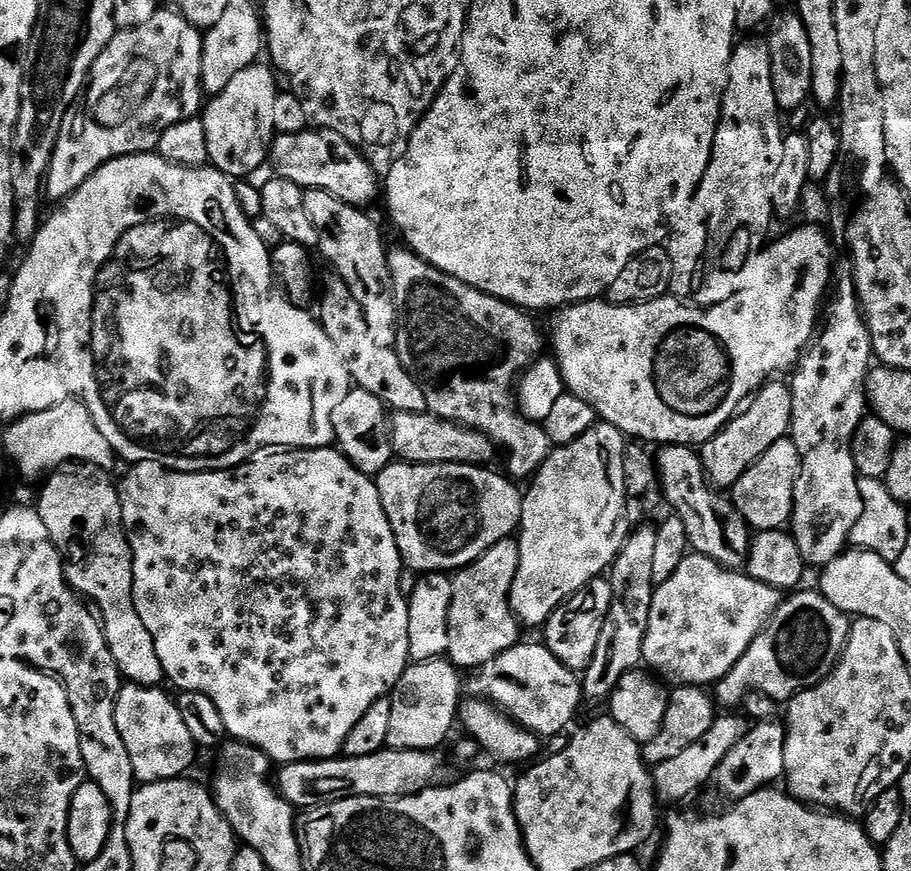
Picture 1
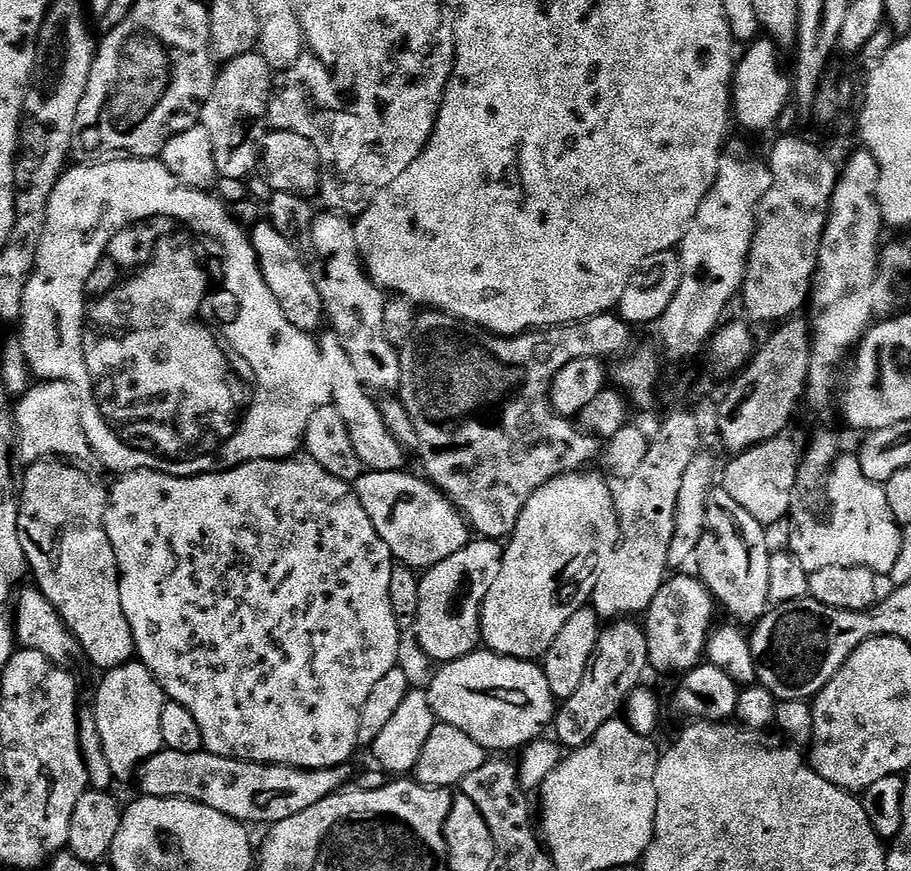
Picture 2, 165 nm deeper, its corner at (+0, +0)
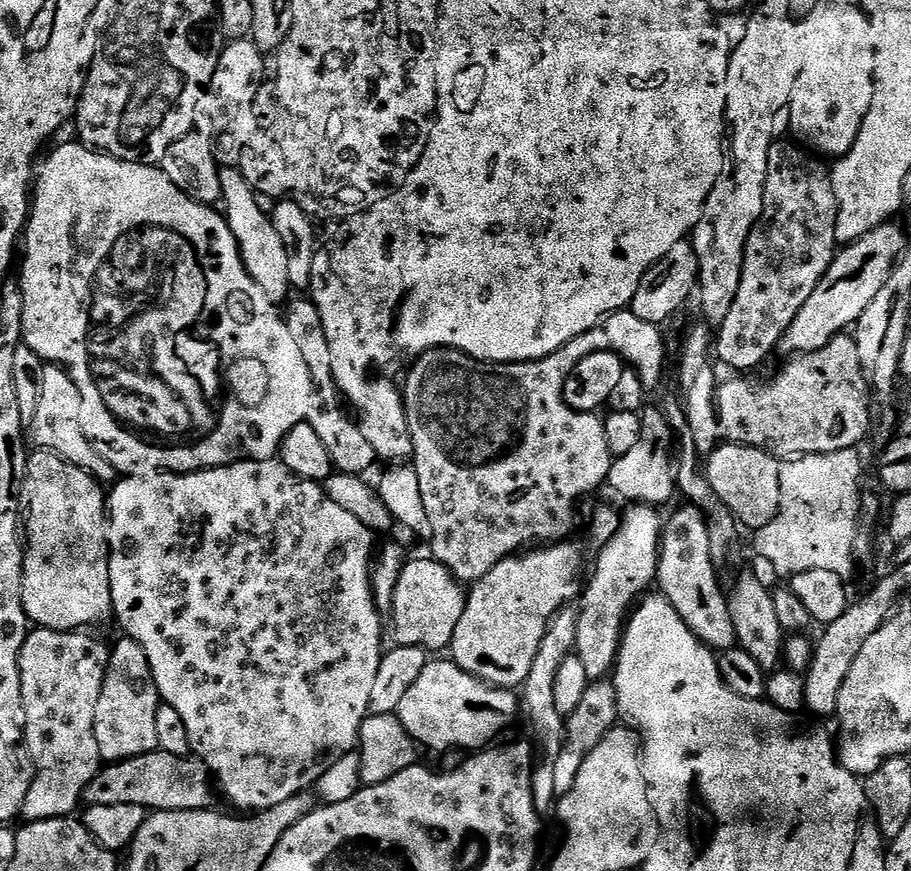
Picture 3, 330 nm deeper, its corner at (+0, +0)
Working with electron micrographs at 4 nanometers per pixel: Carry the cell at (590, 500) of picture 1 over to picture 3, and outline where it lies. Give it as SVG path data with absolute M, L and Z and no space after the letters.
M552 542L547 546L536 546L515 556L508 556L498 562L494 570L490 570L471 585L464 613L454 629L454 638L450 645L452 663L498 688L516 690L523 685L526 674L530 674L534 657L538 654L542 634L546 634L546 626L552 621L556 611L569 603L572 579L576 576L576 548L572 544L564 543Z

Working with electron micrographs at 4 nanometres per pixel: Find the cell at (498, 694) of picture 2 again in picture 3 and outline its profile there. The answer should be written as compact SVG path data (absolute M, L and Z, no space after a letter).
M432 658L422 670L422 674L418 674L418 682L414 682L410 690L406 690L402 698L402 706L398 706L395 715L400 717L402 726L421 749L472 748L468 750L480 750L495 741L492 739L515 718L516 711L519 713L521 708L521 701L513 689L498 688L495 684L487 684L485 680L480 680L466 670L462 670L457 664L452 663L451 659Z

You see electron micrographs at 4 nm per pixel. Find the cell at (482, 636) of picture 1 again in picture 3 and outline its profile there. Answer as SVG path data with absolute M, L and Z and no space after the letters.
M412 558L407 561L398 580L397 589L394 590L393 612L390 615L390 621L392 621L393 630L396 631L395 643L399 646L418 646L425 650L447 649L452 643L454 629L458 626L459 619L462 618L468 597L465 585L453 576L452 571L445 564L438 563L434 558L427 559Z

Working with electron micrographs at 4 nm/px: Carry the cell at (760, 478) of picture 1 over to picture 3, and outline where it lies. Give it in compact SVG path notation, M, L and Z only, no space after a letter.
M724 442L707 457L706 475L714 494L726 502L737 521L745 529L758 530L770 523L780 509L780 466L777 457L760 448Z

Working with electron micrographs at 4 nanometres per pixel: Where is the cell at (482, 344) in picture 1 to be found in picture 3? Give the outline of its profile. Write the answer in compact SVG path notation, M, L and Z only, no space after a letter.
M630 310L610 313L602 326L591 328L578 338L570 338L566 346L562 346L554 354L550 354L541 360L522 360L515 364L491 364L488 360L475 360L465 352L459 352L456 348L431 348L428 352L415 357L411 361L412 369L408 372L404 384L402 380L402 391L404 393L404 409L408 415L408 429L412 435L412 456L414 467L418 474L418 486L422 490L422 506L426 510L428 526L427 535L432 535L431 555L440 563L445 564L452 571L453 576L461 582L475 582L483 578L498 562L502 562L508 556L515 556L525 546L533 542L556 542L567 530L567 520L572 516L572 507L579 502L583 496L588 496L599 484L603 485L610 474L610 466L614 457L606 450L592 452L592 424L588 418L574 418L574 413L564 400L564 383L569 374L586 358L595 352L617 352L620 359L625 362L632 360L631 367L640 373L640 379L645 385L660 384L664 380L664 336L661 325L642 322Z

